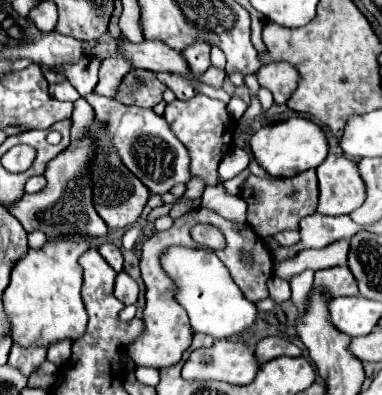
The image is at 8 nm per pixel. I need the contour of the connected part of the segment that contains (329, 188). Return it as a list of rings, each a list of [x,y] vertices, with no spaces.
[[[328,154],[316,168],[318,172],[318,214],[342,216],[354,212],[364,202],[364,182],[360,180],[356,162]]]

